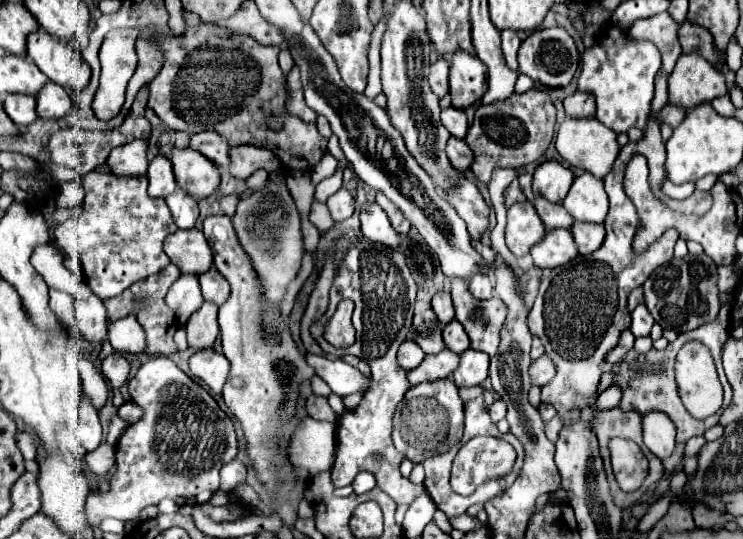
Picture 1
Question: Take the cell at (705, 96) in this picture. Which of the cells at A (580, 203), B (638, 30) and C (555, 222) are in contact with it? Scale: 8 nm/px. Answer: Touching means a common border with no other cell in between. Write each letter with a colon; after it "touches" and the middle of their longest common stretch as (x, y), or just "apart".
A: apart
B: touches (669, 77)
C: apart

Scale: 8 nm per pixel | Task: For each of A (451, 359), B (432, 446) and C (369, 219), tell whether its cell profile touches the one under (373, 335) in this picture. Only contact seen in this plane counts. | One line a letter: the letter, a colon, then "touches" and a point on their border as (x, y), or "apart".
A: touches (407, 379)
B: touches (393, 423)
C: touches (378, 243)

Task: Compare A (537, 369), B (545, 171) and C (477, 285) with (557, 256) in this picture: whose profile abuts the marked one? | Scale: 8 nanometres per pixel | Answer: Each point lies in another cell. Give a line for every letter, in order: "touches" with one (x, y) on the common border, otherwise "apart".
A: apart
B: apart
C: apart

